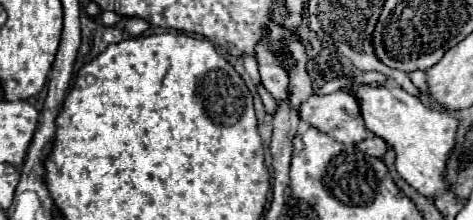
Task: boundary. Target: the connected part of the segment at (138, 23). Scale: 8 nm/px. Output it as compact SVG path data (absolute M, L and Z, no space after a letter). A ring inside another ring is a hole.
M129 18L127 24L125 24L125 30L127 30L131 36L141 36L147 28L149 28L149 24L147 24L143 18Z

